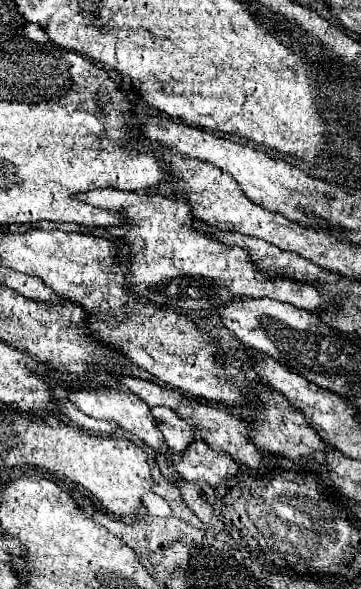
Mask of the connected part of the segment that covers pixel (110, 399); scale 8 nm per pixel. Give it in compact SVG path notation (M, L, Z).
M81 388L81 390L75 390L69 394L69 400L81 410L85 412L87 416L91 418L97 418L97 420L109 420L109 422L115 422L121 430L133 434L139 442L143 442L145 446L153 448L155 452L167 456L169 460L175 458L175 454L167 448L167 442L163 440L163 434L159 432L151 412L149 412L149 406L139 400L139 396L135 396L133 392L123 392L119 388L111 390L111 388Z

